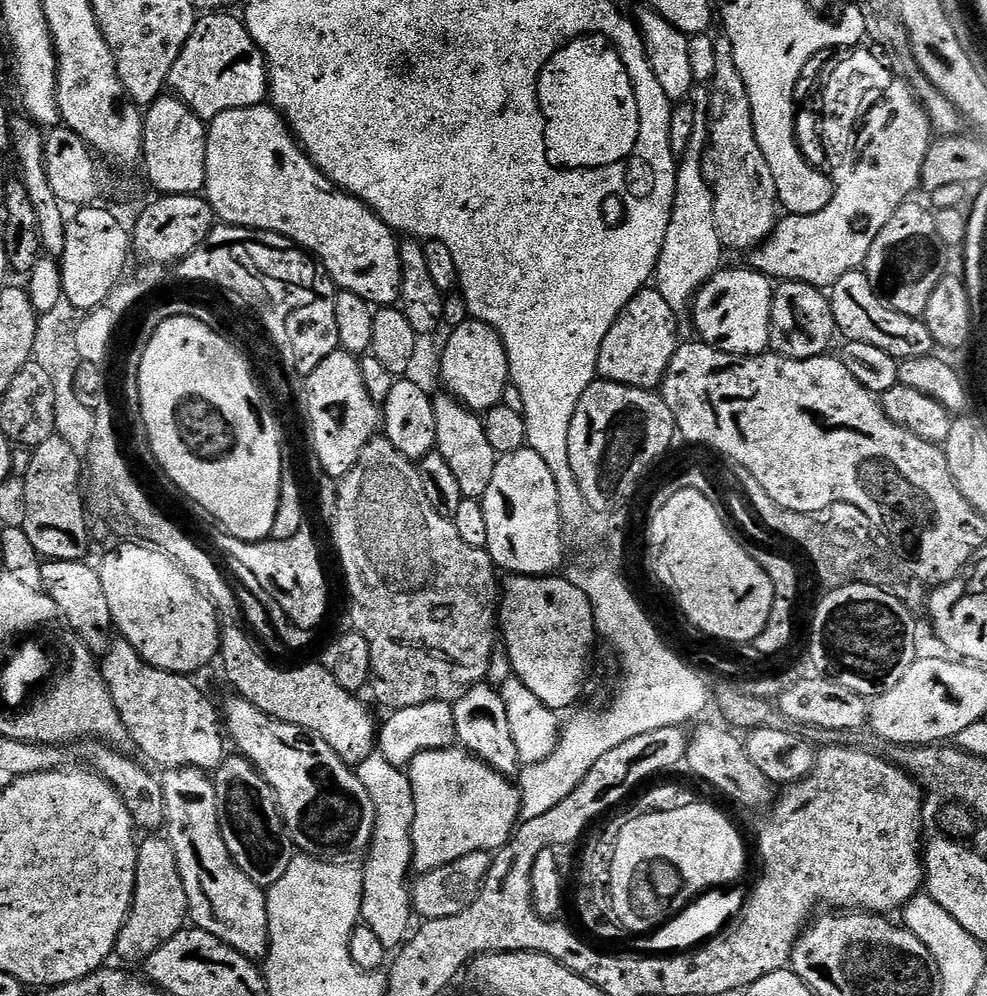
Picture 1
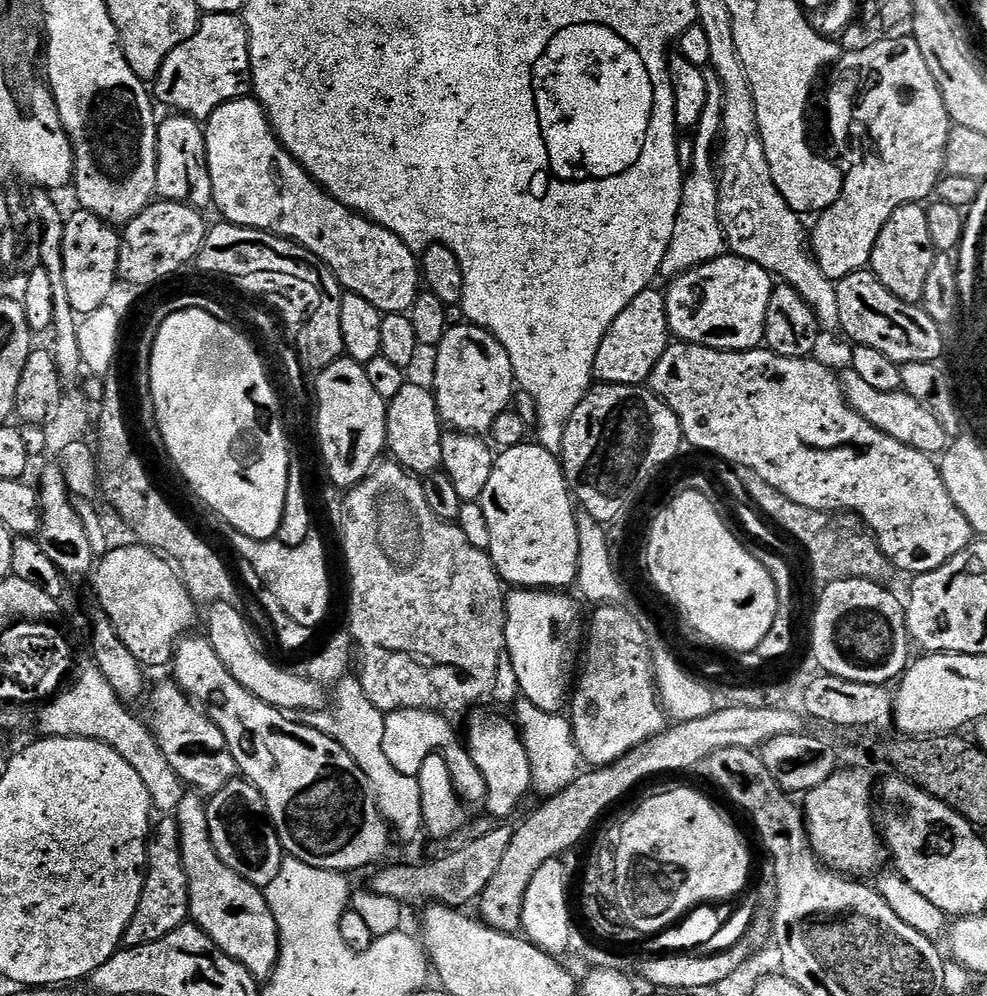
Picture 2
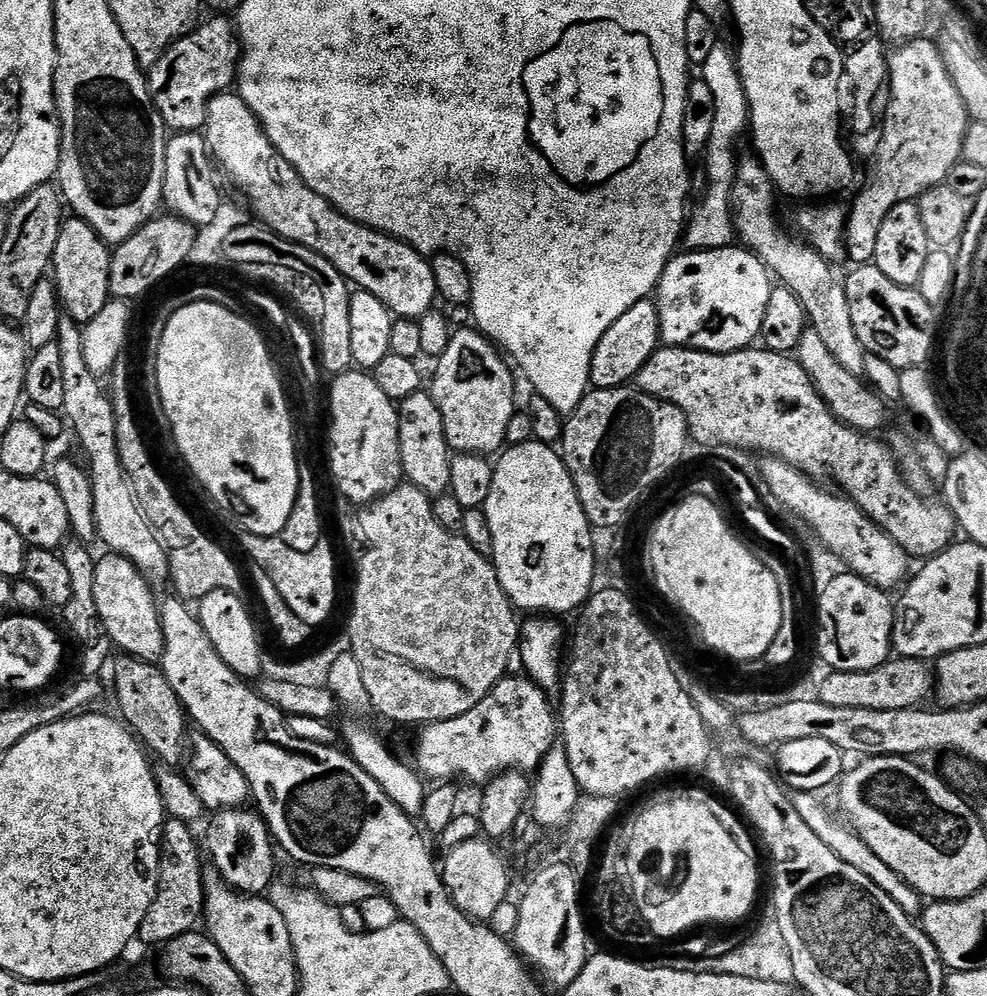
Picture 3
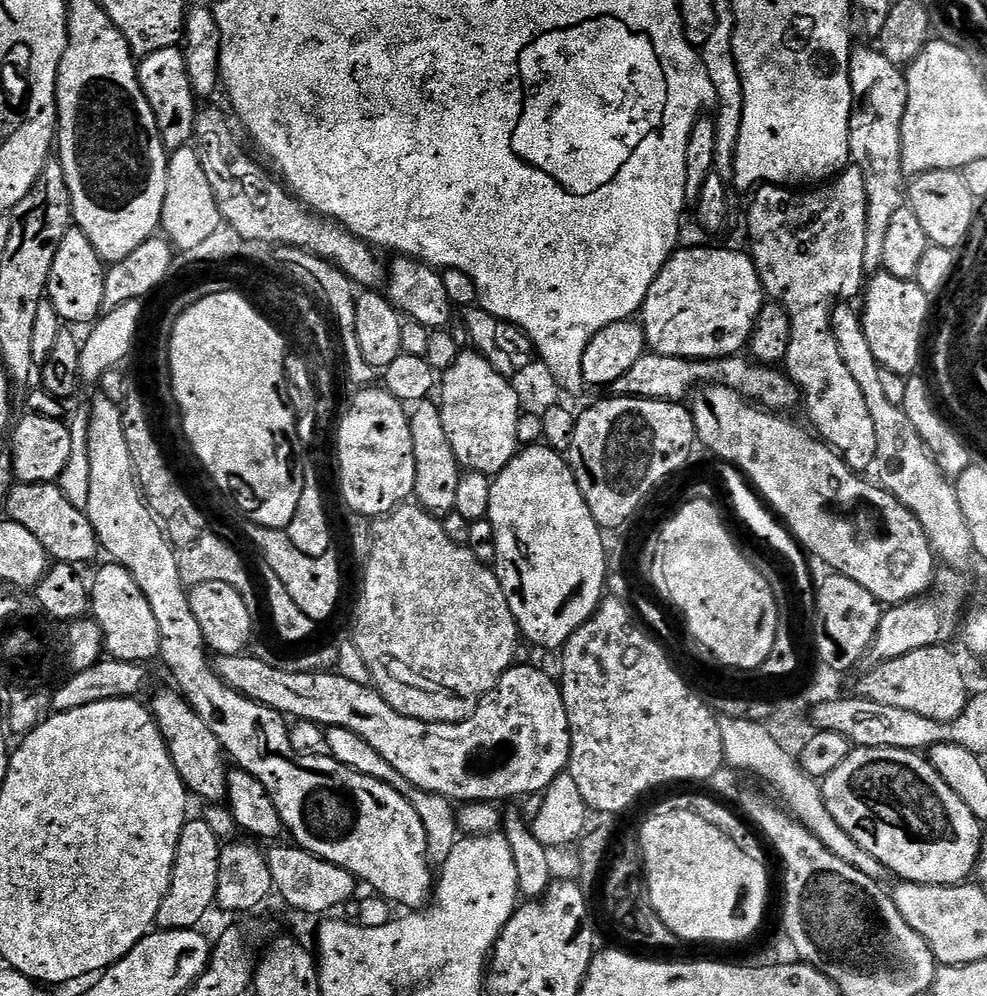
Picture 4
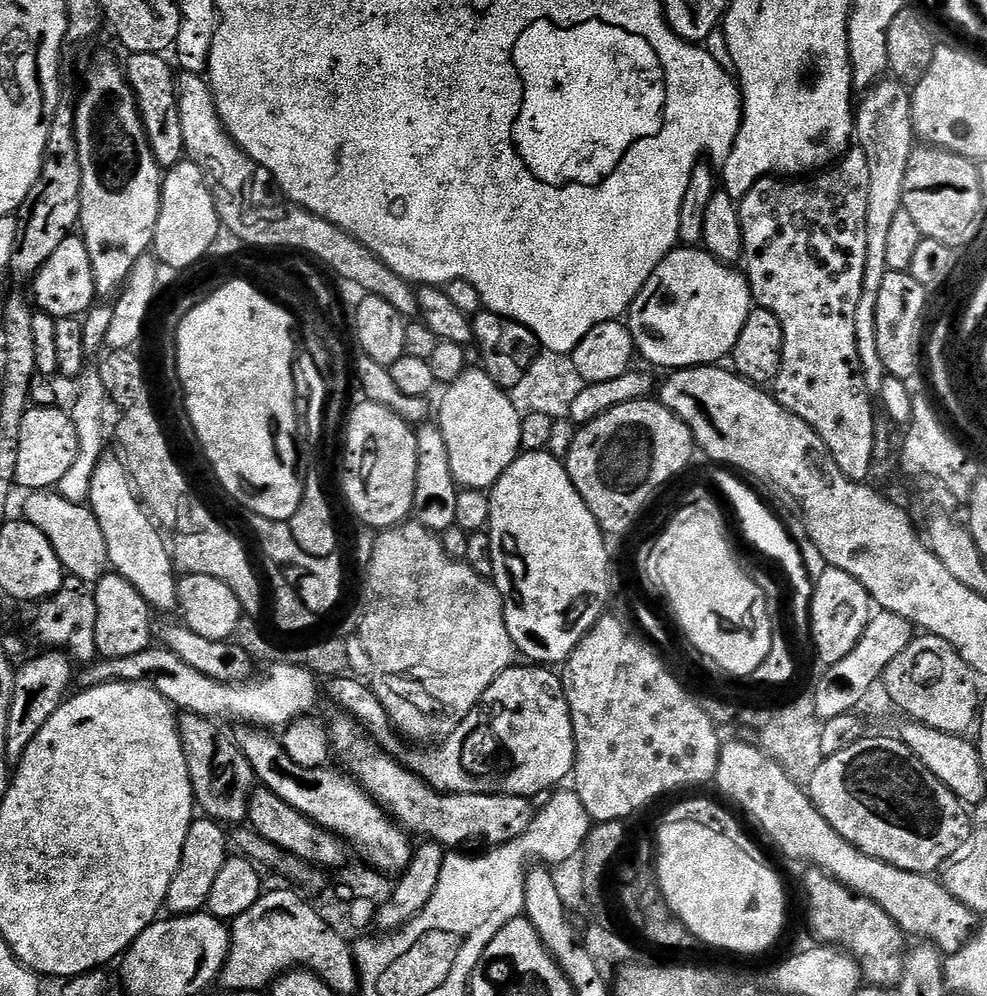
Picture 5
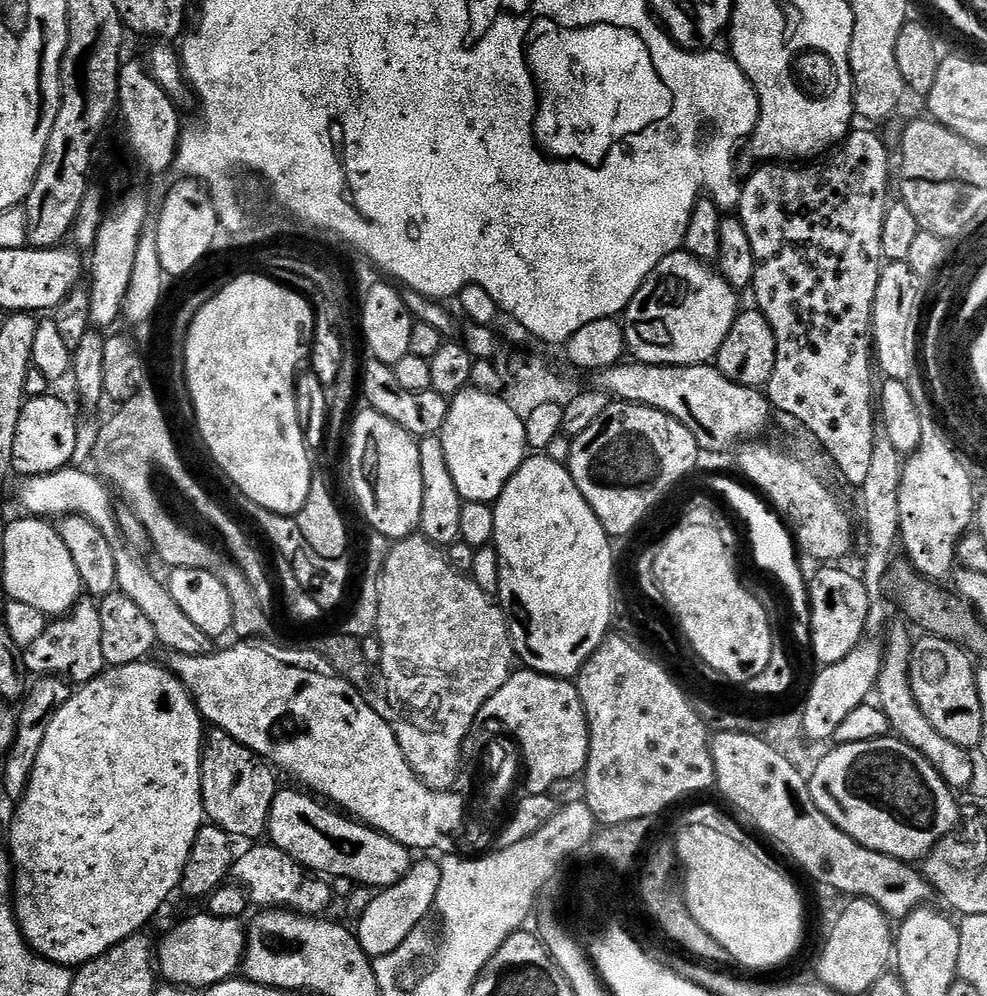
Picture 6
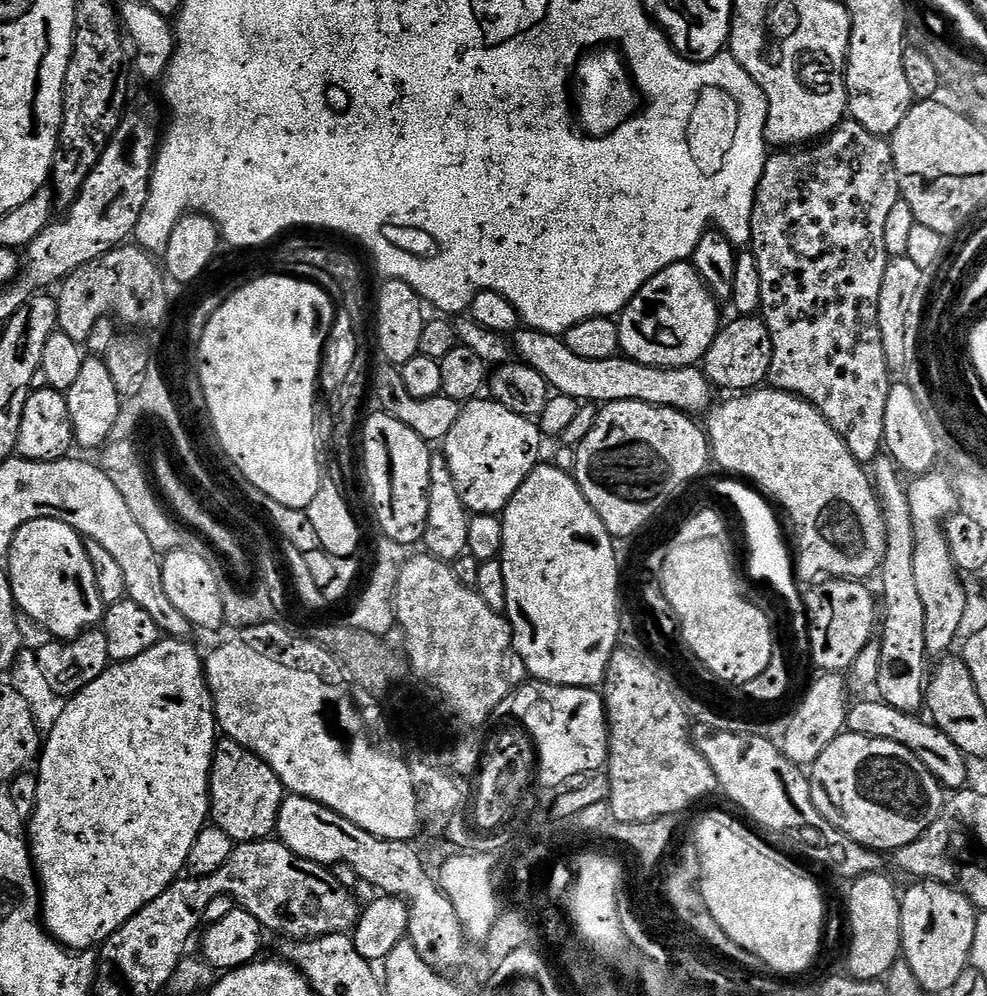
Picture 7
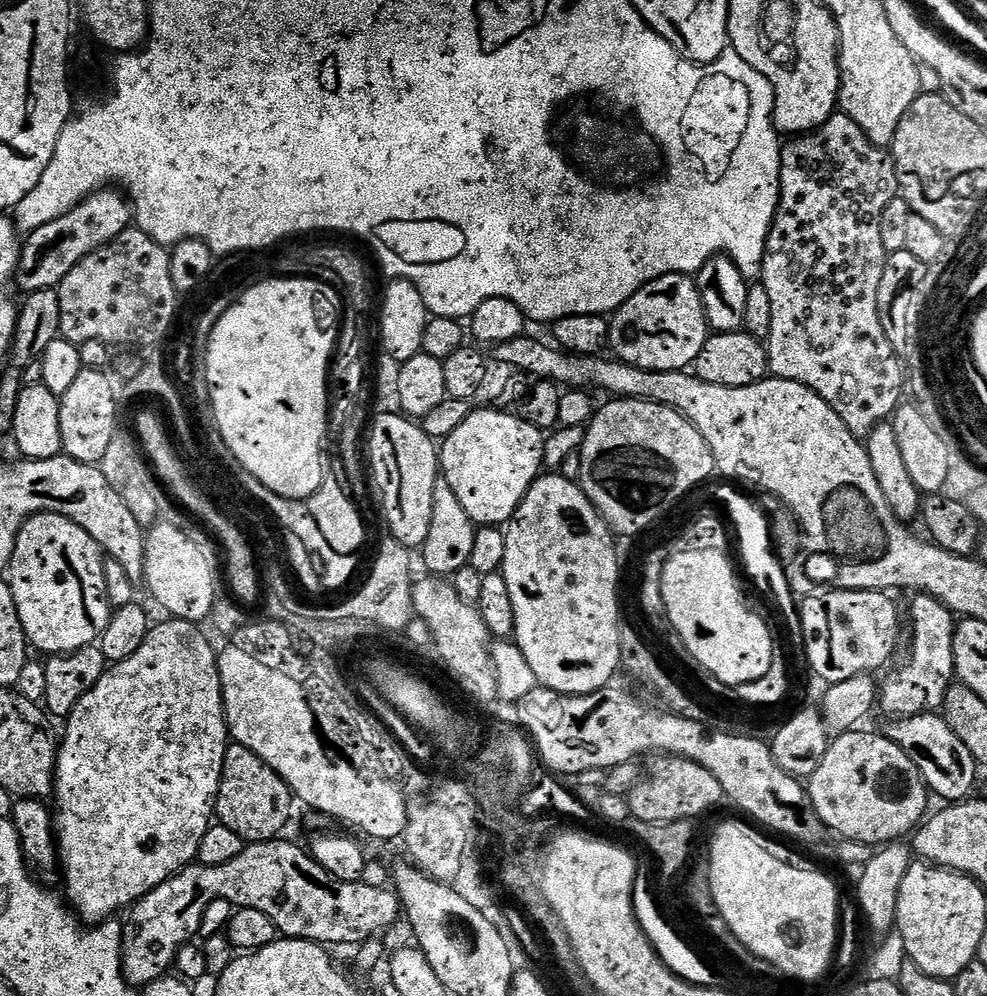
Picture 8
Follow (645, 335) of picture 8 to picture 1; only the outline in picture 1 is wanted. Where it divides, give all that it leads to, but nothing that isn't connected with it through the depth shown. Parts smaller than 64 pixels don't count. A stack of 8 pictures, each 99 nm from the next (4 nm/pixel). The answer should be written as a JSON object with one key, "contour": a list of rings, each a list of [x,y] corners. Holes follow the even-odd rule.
{"contour":[[[725,267],[710,277],[695,296],[691,306],[695,335],[703,343],[735,356],[758,356],[767,353],[773,291],[773,281],[751,267]]]}

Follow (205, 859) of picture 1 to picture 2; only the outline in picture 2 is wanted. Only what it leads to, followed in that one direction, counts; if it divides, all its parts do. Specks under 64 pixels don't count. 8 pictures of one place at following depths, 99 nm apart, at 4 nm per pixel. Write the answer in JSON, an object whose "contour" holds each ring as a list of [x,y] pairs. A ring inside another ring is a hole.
{"contour":[[[185,794],[176,808],[174,819],[180,831],[191,919],[227,956],[234,958],[234,962],[242,962],[256,980],[271,980],[280,957],[280,935],[263,891],[246,882],[246,878],[230,870],[230,866],[218,858],[218,850],[214,850],[214,842],[210,838],[208,806],[203,795]]]}

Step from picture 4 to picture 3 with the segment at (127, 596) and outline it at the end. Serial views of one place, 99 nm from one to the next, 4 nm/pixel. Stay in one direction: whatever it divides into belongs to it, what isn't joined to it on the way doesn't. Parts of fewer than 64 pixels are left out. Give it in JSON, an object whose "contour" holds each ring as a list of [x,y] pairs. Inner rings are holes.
{"contour":[[[104,554],[95,563],[94,602],[107,638],[121,653],[137,660],[159,661],[164,655],[164,635],[153,585],[125,556]]]}

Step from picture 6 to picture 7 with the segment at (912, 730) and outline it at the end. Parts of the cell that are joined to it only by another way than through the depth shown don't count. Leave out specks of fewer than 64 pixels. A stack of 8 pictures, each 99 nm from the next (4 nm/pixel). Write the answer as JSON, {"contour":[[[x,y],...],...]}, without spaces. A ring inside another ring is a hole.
{"contour":[[[887,454],[877,456],[870,465],[870,475],[886,522],[886,554],[884,555],[884,567],[878,576],[878,580],[884,583],[882,627],[878,632],[882,644],[882,658],[874,688],[879,699],[894,706],[894,710],[916,714],[926,704],[926,681],[930,675],[930,657],[926,650],[926,609],[922,607],[922,597],[914,579],[914,514],[910,514],[908,484],[900,467],[893,462],[891,456]]]}

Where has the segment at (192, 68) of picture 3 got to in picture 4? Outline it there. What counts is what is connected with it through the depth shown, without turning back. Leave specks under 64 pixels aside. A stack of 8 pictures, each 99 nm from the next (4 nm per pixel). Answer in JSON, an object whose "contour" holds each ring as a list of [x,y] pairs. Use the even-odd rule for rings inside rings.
{"contour":[[[179,47],[158,50],[143,57],[138,64],[140,85],[156,115],[160,137],[169,150],[185,147],[196,130],[198,99],[192,91],[193,77],[187,74],[185,53]]]}

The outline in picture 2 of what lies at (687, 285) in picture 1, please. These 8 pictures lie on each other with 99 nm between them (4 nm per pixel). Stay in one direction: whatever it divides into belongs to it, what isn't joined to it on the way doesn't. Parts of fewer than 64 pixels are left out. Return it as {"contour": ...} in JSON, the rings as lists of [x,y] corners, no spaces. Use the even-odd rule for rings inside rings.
{"contour":[[[705,69],[703,78],[706,80],[706,109],[702,112],[699,126],[694,130],[694,160],[684,179],[682,202],[679,203],[678,218],[675,219],[674,235],[667,248],[666,258],[660,267],[661,275],[670,280],[698,265],[725,253],[724,230],[720,222],[718,210],[718,172],[715,167],[714,149],[719,139],[721,126],[721,102],[724,92],[715,71]]]}

